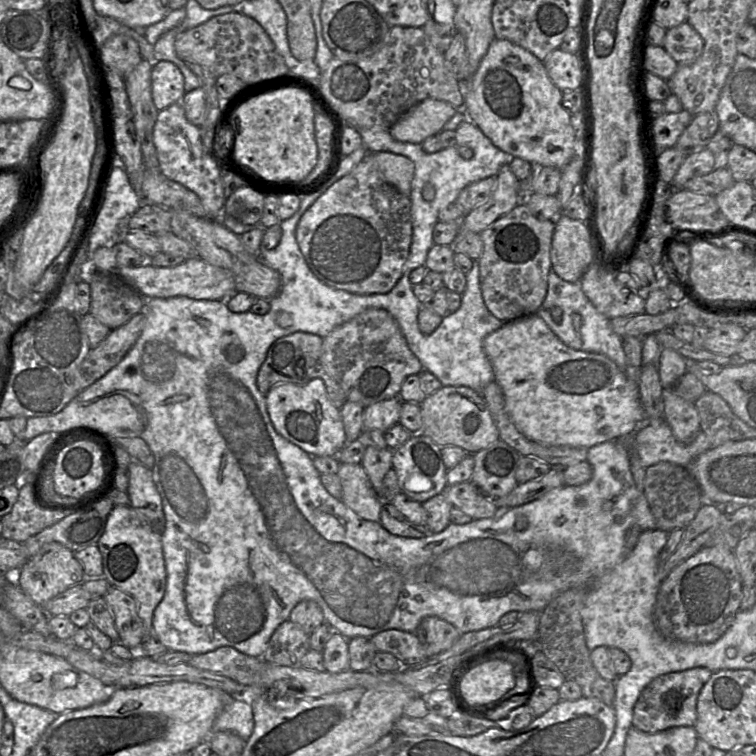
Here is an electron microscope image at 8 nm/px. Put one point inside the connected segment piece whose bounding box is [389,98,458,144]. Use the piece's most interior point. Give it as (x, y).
(427, 118)

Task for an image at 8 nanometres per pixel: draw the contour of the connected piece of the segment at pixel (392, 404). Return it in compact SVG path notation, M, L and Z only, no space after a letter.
M398 396L366 406L363 412L363 428L385 432L399 422L401 405L402 400Z

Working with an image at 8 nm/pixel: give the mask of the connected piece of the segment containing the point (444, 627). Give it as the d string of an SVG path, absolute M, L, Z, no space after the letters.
M436 616L424 617L414 633L423 645L427 657L450 648L461 634L454 625Z

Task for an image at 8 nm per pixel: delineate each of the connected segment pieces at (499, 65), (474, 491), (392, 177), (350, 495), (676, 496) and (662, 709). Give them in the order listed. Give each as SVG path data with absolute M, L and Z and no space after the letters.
M495 38L477 71L462 85L462 109L495 146L512 157L527 160L535 167L549 166L562 170L569 163L577 150L577 138L570 122L571 114L562 105L563 91L552 82L543 61L531 52L509 40Z
M471 481L446 485L441 492L453 507L460 509L472 519L494 517L498 507L495 498L489 498Z
M387 151L375 152L373 157L384 179L409 197L415 163L406 156Z
M340 463L337 475L342 486L343 503L364 520L379 521L382 500L361 463Z
M660 462L646 469L644 495L657 529L668 533L675 529L685 529L703 503L700 488L690 471L671 462Z
M707 668L668 673L653 679L641 692L633 709L632 727L645 733L662 732L674 727L694 727L697 719L697 698L712 672Z

